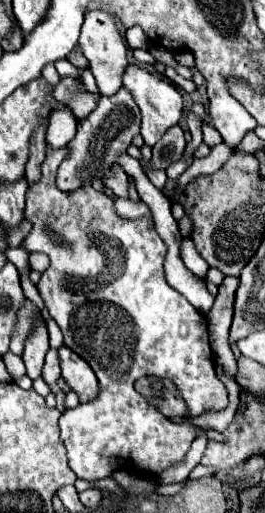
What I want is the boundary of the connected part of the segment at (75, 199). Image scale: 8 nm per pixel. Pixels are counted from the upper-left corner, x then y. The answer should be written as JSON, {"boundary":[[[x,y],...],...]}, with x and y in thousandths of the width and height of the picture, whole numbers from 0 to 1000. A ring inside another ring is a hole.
{"boundary":[[[177,285],[162,343],[102,370],[94,425],[125,437],[125,448],[87,468],[87,480],[109,491],[162,491],[185,499],[192,515],[162,530],[140,565],[192,620],[223,632],[245,655],[245,674],[328,702],[374,741],[374,772],[358,780],[306,784],[230,807],[230,858],[253,873],[260,908],[306,936],[381,936],[419,928],[434,920],[419,893],[449,893],[479,908],[592,924],[668,901],[691,901],[743,850],[721,819],[789,799],[842,799],[857,791],[857,760],[811,733],[774,616],[758,616],[758,608],[743,608],[721,589],[660,569],[623,546],[623,476],[577,448],[570,433],[555,425],[449,425],[426,409],[426,390],[404,378],[366,374],[343,359],[283,374],[230,374],[208,363],[200,331],[253,300],[253,288],[200,292]],[[532,733],[638,737],[668,752],[713,799],[698,823],[642,823],[502,756],[509,741]]]}

